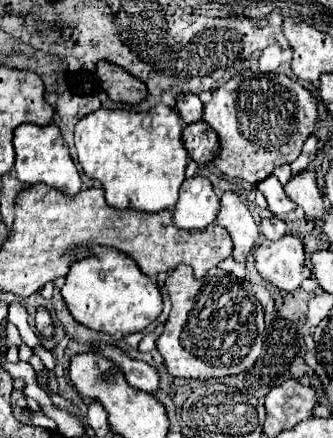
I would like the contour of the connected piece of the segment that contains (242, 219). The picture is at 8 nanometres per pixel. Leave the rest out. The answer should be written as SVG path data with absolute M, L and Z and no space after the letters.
M225 192L221 194L221 210L215 222L229 232L233 240L233 258L245 266L245 258L259 238L259 226L249 208L239 200L237 194Z

